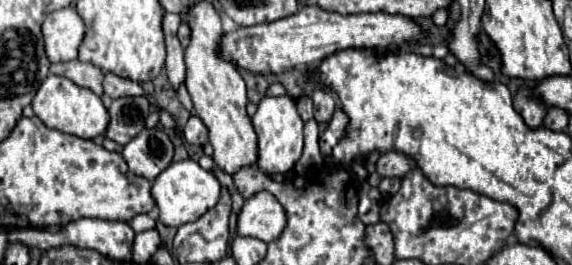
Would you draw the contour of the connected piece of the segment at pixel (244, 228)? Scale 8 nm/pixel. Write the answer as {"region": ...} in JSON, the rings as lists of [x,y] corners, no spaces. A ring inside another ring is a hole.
{"region":[[[262,190],[244,200],[238,214],[238,236],[252,236],[264,242],[272,242],[286,226],[284,208],[274,194]]]}

